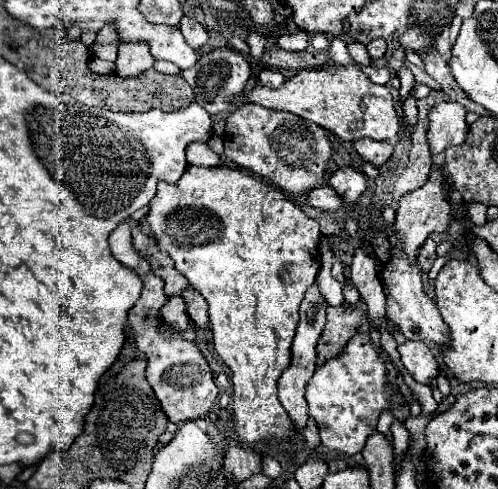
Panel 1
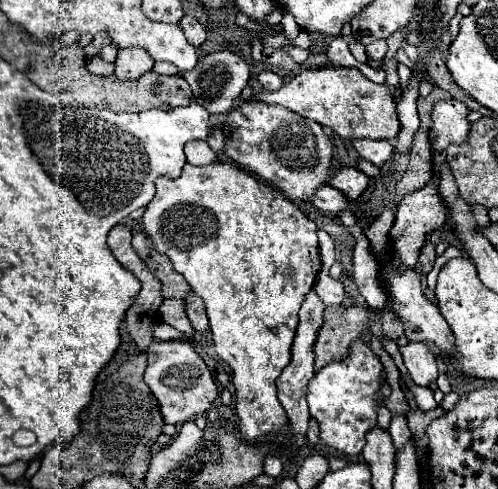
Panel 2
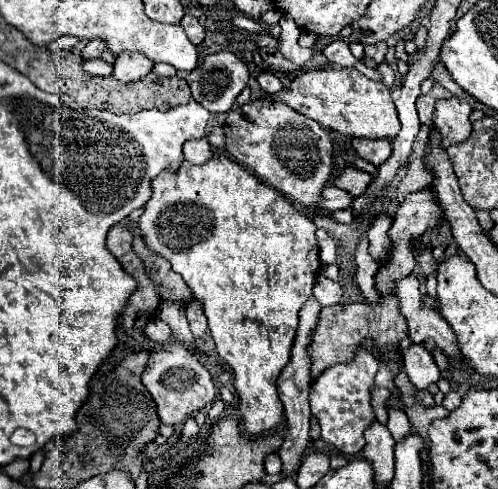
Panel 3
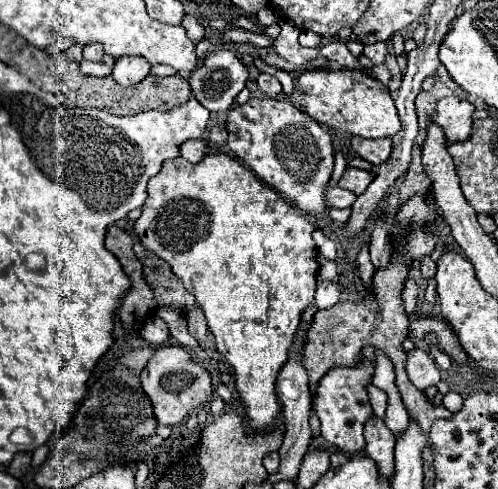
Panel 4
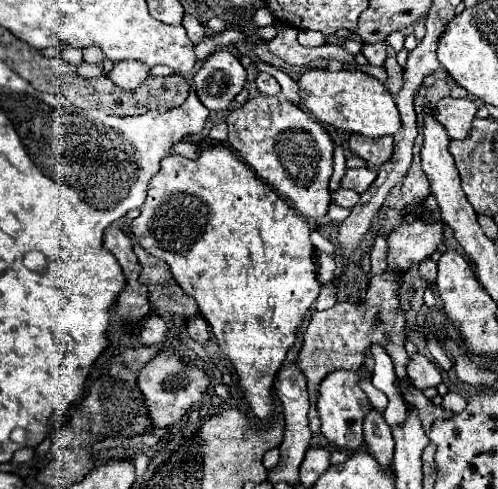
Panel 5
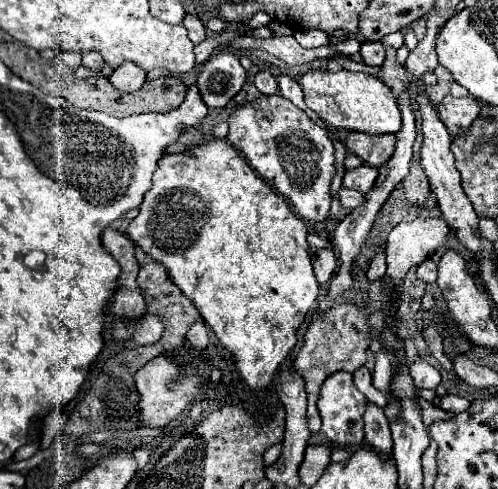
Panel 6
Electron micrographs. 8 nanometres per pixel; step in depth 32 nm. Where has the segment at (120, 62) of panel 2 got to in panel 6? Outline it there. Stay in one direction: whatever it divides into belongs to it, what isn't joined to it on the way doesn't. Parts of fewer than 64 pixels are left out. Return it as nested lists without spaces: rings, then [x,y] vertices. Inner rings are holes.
[[[122,64],[112,72],[108,80],[120,94],[128,94],[128,92],[138,92],[138,88],[142,88],[144,84],[144,78],[146,72],[142,68],[136,68],[136,64]]]

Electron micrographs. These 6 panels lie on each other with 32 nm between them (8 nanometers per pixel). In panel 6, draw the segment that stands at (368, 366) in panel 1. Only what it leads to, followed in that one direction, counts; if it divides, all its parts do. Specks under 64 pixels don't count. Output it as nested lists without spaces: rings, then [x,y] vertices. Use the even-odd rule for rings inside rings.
[[[336,372],[326,378],[320,390],[320,400],[318,400],[318,410],[322,418],[322,432],[332,440],[334,444],[340,446],[350,446],[350,444],[360,444],[364,440],[364,404],[366,396],[358,392],[358,388],[352,382],[352,374],[348,372]]]

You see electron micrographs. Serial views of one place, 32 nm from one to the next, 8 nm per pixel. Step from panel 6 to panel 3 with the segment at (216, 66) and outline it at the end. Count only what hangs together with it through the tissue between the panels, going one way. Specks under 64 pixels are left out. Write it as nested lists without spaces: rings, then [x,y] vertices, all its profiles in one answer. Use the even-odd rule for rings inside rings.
[[[228,50],[214,52],[202,58],[200,66],[196,66],[188,76],[186,82],[192,88],[192,98],[202,104],[208,112],[228,112],[236,100],[236,96],[246,88],[248,82],[248,66]]]

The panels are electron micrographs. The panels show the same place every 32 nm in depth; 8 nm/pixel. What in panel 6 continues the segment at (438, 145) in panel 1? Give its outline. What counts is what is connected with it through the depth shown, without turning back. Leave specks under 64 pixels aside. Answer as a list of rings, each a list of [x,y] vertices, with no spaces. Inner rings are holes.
[[[446,96],[438,106],[438,116],[440,120],[446,124],[446,128],[458,136],[462,130],[470,128],[470,124],[480,116],[480,110],[482,110],[482,104],[472,98],[472,96],[466,96],[466,98],[454,98],[454,96]]]

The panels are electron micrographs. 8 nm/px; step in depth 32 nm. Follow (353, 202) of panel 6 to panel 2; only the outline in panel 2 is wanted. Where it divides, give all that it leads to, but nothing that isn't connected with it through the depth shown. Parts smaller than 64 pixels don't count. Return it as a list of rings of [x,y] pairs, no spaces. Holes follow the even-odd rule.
[[[326,184],[324,188],[320,188],[320,192],[316,192],[316,200],[312,202],[312,206],[318,210],[334,214],[340,210],[346,210],[350,206],[350,200],[348,200],[348,196],[344,196],[344,192]]]

